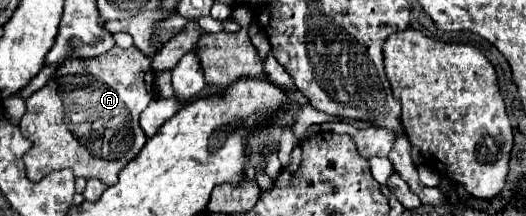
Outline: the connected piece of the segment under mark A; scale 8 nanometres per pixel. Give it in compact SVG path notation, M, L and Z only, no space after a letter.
M113 47L113 51L107 51L95 59L69 59L57 67L49 81L25 101L27 111L19 127L21 133L33 143L23 157L27 175L33 181L39 181L51 171L73 169L75 177L101 179L105 185L115 185L119 171L137 157L147 141L143 129L139 127L139 115L153 99L153 81L155 73L151 69L151 61L137 47Z

